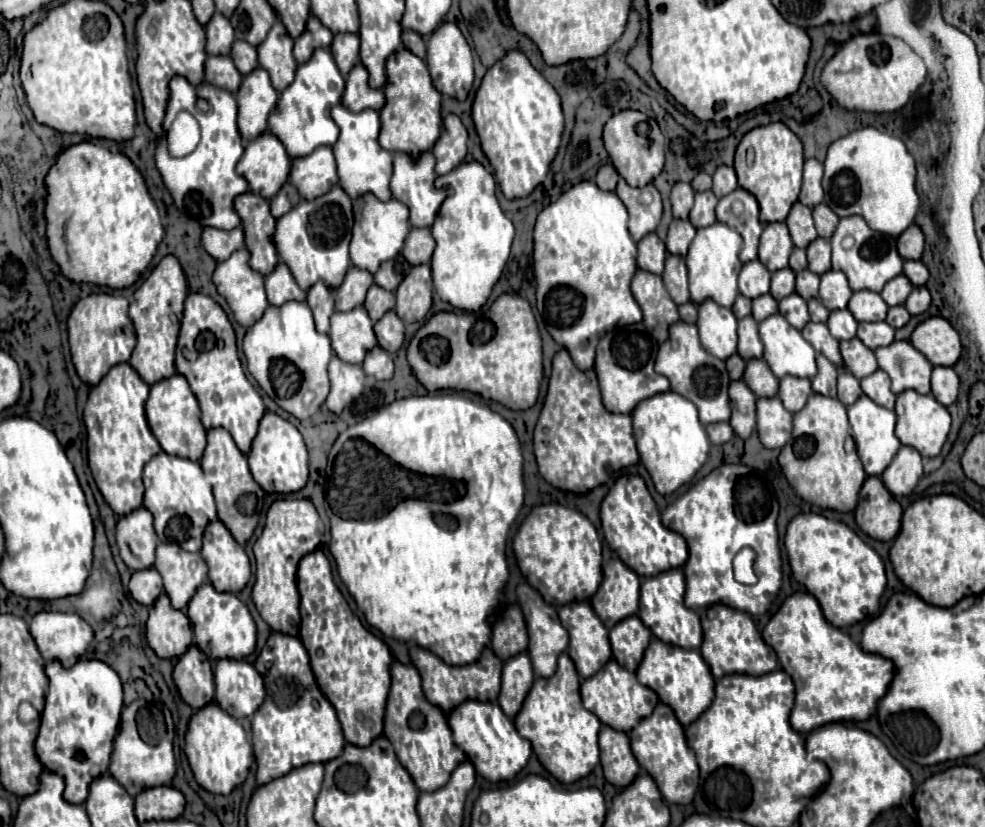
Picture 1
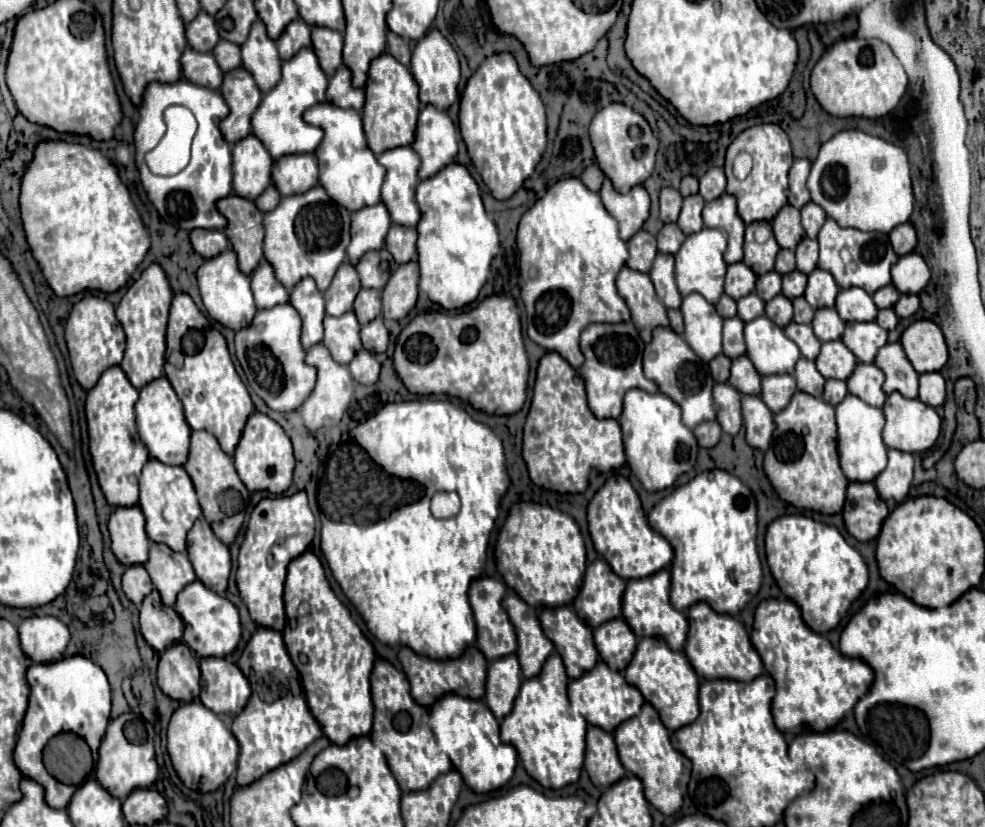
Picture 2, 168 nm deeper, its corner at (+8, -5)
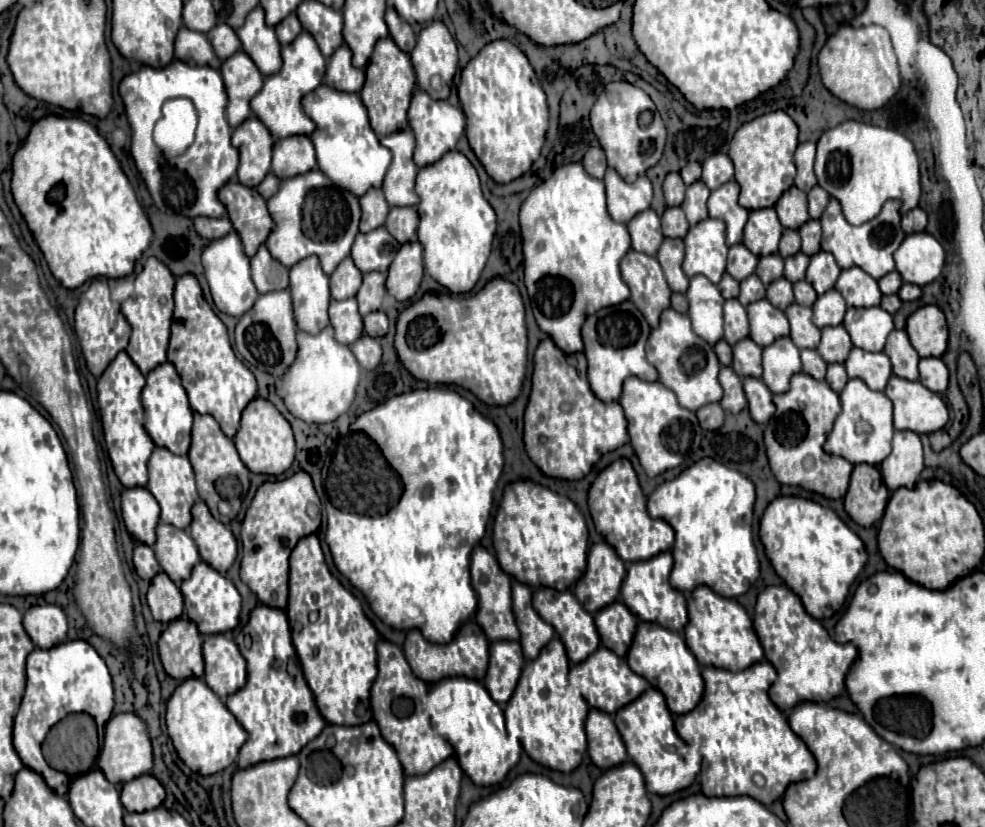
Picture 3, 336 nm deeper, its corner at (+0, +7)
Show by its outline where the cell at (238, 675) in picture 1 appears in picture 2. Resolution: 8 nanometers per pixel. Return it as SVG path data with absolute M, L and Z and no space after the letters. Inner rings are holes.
M202 658L202 704L214 714L240 714L250 700L250 684L242 670L226 658Z

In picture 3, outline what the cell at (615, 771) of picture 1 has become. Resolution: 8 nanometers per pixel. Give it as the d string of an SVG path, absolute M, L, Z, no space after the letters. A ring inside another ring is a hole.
M590 710L584 728L588 736L588 754L598 768L608 770L628 758L620 732L616 730L616 724L612 722L610 714Z

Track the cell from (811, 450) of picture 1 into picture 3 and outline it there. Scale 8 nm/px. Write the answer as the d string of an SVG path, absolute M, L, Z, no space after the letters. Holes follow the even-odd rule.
M798 372L790 380L790 388L772 398L776 412L764 424L764 444L770 460L772 474L780 484L800 486L810 492L818 492L826 498L842 498L850 484L852 464L842 456L824 452L822 444L830 434L836 416L840 414L838 394L812 376Z

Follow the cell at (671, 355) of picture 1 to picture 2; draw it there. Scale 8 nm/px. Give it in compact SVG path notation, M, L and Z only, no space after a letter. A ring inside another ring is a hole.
M658 326L654 330L654 338L644 348L644 374L646 378L654 380L662 394L670 396L682 408L682 422L688 428L696 428L702 422L714 420L714 400L712 400L712 386L714 378L708 370L708 364L702 362L694 350L686 344L686 340L676 334L672 328Z

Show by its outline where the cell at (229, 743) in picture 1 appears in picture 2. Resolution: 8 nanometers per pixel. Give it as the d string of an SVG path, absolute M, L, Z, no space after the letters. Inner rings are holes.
M200 700L182 704L172 714L168 726L168 754L176 774L188 788L200 792L216 792L234 774L238 750L240 746L234 734Z

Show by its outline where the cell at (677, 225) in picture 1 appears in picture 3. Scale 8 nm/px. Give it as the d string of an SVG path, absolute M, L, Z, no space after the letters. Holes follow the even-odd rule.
M666 208L662 214L662 232L668 238L684 238L688 234L688 220L682 208Z

